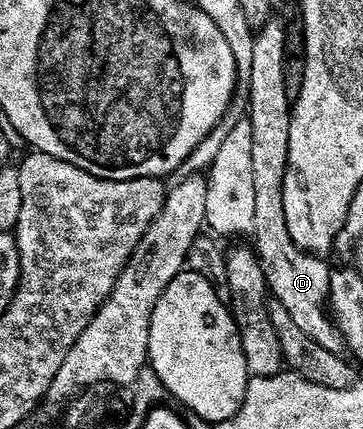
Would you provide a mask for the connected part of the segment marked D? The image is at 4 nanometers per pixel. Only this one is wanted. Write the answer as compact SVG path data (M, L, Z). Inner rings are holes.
M270 20L255 35L253 44L253 64L246 75L248 81L248 114L252 123L252 167L254 168L254 228L251 237L256 238L254 249L263 264L264 278L267 280L268 291L271 297L282 304L288 311L292 321L299 329L320 344L326 350L341 355L345 351L344 338L335 326L331 315L326 311L329 292L329 276L331 267L324 262L323 257L309 254L304 251L290 236L290 232L284 223L284 204L282 194L284 192L284 175L288 168L288 141L290 140L290 120L292 119L293 99L288 98L288 78L284 75L284 30Z

